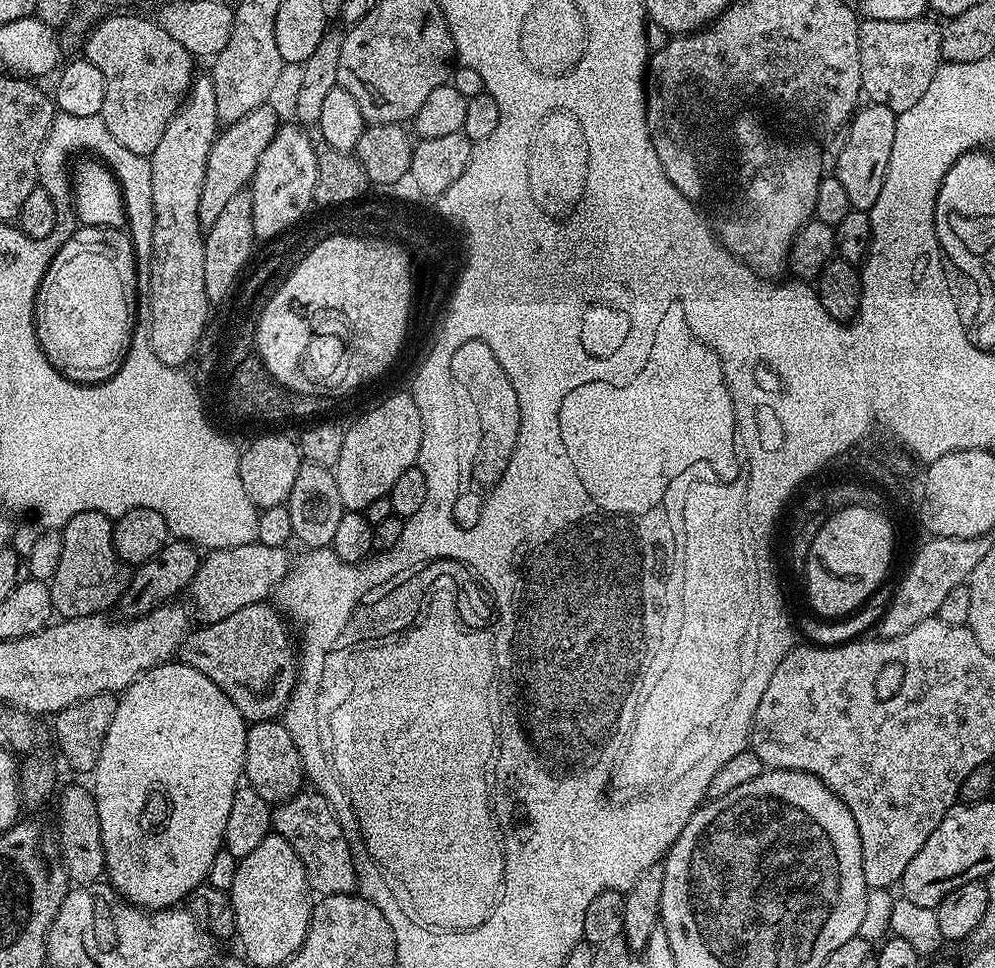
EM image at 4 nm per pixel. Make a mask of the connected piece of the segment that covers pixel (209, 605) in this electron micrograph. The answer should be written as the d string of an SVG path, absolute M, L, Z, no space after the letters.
M259 542L237 548L217 548L203 557L190 585L192 600L204 624L230 618L234 610L267 601L275 593L289 570L289 553L283 548L262 546Z

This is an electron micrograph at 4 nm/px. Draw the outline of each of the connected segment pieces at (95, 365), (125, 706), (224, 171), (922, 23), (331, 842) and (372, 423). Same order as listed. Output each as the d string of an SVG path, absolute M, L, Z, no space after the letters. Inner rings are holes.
M77 227L48 263L36 295L36 341L49 362L69 380L81 384L98 384L110 379L122 366L132 345L132 331L138 323L136 291L136 252L127 231Z
M183 662L160 664L149 672L144 672L129 688L124 689L117 699L112 721L96 754L94 795L98 822L102 830L106 876L112 887L117 893L122 894L125 901L149 910L171 908L179 905L183 896L184 899L191 897L194 889L207 881L210 865L214 863L214 854L222 850L226 818L230 818L230 802L234 802L234 794L242 780L247 733L248 724L244 715L238 710L238 706L234 706L234 702L230 702L230 698L226 698L226 694L222 694L222 690L218 690L218 686L210 682L210 678L206 678L206 674L198 674L198 670L194 670L194 666L189 664Z
M269 102L250 111L236 123L227 125L217 135L207 159L206 178L203 179L202 199L199 203L199 220L203 227L212 225L228 199L251 183L258 158L269 146L280 125L278 112L273 106Z
M921 18L919 20L907 20L906 22L882 22L881 20L860 20L858 30L858 46L862 58L862 92L871 103L890 106L890 110L896 113L910 110L922 94L934 82L934 74L940 69L940 34L941 25L935 19Z
M301 790L272 808L272 832L286 838L294 846L294 854L302 862L313 893L320 896L352 894L357 891L356 864L346 834L328 800L315 790Z
M396 392L381 404L364 412L352 425L344 428L342 452L334 466L338 495L349 512L364 512L371 504L387 497L388 491L406 470L417 467L422 446L422 418L414 398L407 392Z

